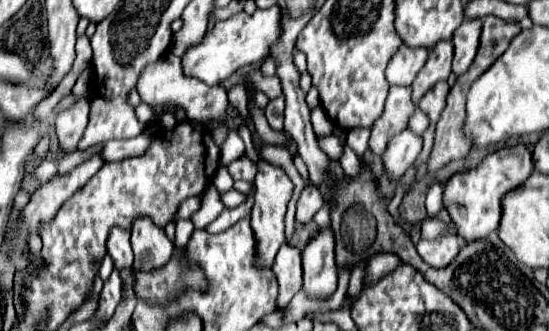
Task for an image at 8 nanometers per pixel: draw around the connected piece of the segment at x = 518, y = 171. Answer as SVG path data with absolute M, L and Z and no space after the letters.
M503 146L491 154L487 154L473 170L453 174L443 186L443 206L451 216L451 222L457 228L457 234L465 242L487 238L491 232L497 230L501 218L501 196L509 190L517 188L527 180L533 172L531 152L527 146Z

